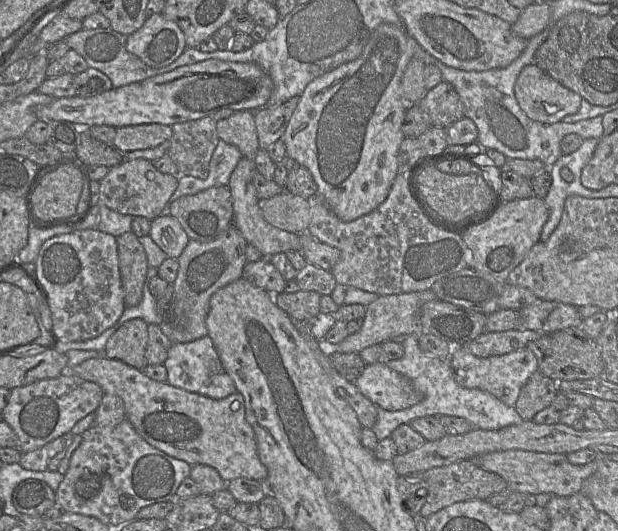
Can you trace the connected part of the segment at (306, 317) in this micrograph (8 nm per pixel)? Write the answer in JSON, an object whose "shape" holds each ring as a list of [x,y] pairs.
{"shape":[[[315,291],[274,295],[275,304],[298,323],[306,323],[320,313],[320,299],[321,295]]]}

